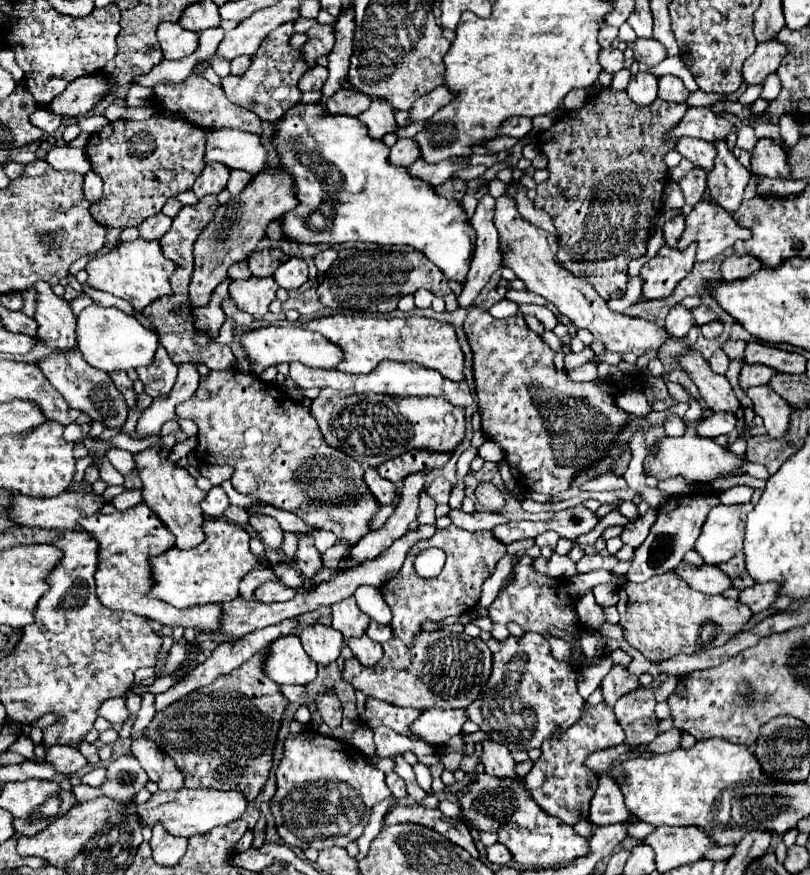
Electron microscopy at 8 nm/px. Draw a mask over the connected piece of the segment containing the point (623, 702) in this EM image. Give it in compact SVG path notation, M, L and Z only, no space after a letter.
M639 686L637 690L631 690L629 694L623 694L617 704L615 704L615 716L617 716L617 722L621 724L621 728L625 730L627 738L625 742L629 742L631 746L643 746L645 742L653 742L655 736L657 736L657 730L659 730L659 720L655 716L655 692L653 688L645 688L645 686Z

